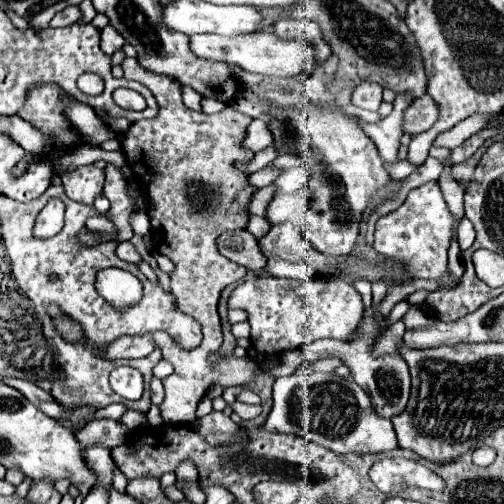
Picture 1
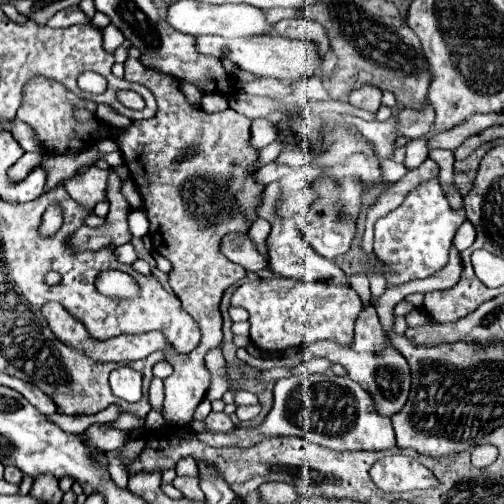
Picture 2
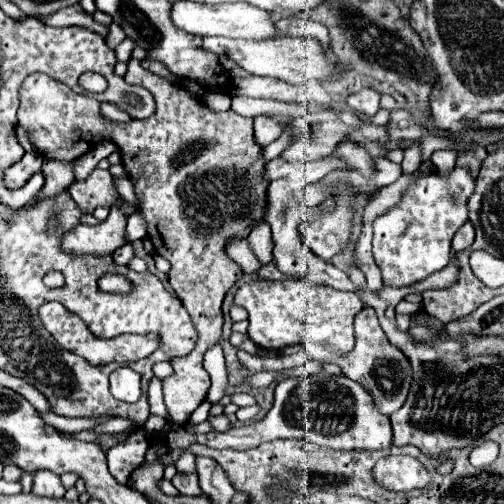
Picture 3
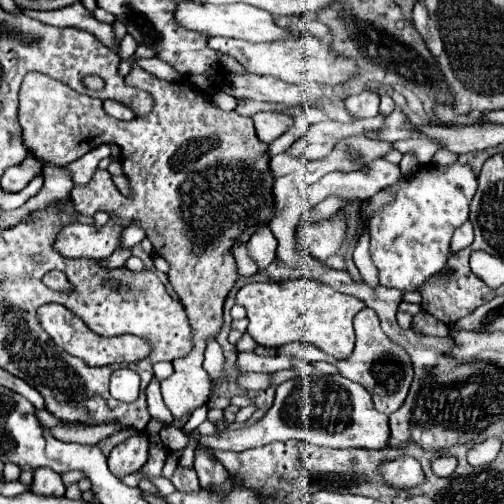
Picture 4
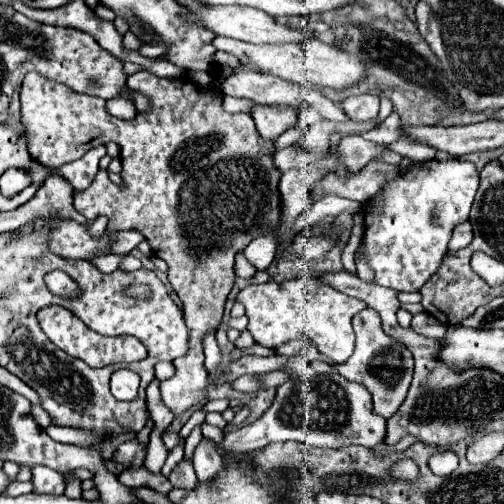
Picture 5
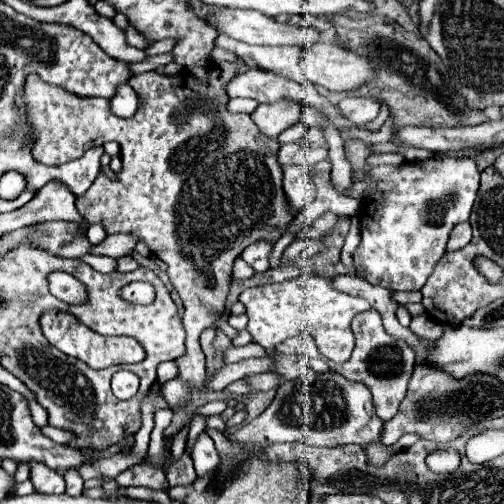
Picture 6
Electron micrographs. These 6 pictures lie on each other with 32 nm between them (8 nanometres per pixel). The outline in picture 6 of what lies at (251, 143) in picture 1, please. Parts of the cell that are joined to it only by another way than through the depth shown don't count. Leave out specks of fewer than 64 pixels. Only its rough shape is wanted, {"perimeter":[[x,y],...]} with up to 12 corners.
{"perimeter":[[296,102],[260,104],[252,120],[264,136],[278,138],[300,120]]}

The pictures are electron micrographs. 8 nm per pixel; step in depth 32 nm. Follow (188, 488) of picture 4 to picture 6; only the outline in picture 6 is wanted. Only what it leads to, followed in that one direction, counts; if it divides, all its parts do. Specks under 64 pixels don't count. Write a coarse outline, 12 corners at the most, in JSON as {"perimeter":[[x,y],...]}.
{"perimeter":[[184,454],[168,470],[170,486],[190,486],[196,480],[192,458]]}

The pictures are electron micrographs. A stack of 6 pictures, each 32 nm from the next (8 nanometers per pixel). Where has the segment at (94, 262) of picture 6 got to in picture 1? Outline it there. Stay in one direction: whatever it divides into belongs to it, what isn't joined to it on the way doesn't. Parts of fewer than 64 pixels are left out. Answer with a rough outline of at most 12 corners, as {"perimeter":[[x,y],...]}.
{"perimeter":[[120,242],[116,252],[120,258],[142,262],[142,256],[136,252],[130,242]]}

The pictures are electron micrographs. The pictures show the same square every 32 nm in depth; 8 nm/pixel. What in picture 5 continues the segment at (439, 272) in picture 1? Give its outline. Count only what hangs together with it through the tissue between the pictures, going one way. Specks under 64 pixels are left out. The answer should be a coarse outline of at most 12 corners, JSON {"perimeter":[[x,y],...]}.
{"perimeter":[[472,162],[414,164],[366,208],[376,284],[422,288],[468,220]]}

